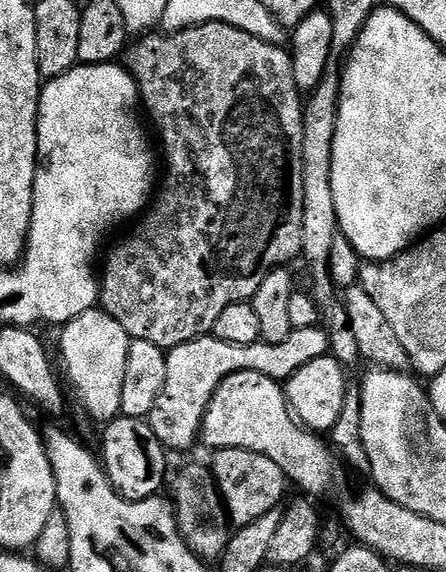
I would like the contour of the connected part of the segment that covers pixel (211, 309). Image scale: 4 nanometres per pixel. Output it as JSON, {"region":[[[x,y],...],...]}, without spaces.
{"region":[[[210,21],[210,22],[209,22],[209,23],[205,23],[205,24],[204,24],[204,25],[191,25],[191,26],[190,26],[190,27],[189,27],[189,28],[188,28],[188,29],[183,29],[183,30],[181,30],[181,31],[180,31],[180,33],[167,33],[167,34],[166,34],[166,35],[162,35],[162,36],[163,36],[163,37],[153,37],[153,36],[155,36],[155,35],[143,35],[143,36],[140,36],[140,37],[139,37],[139,38],[138,38],[138,40],[136,40],[136,41],[139,41],[139,42],[137,42],[137,43],[136,43],[136,45],[135,45],[135,42],[134,42],[134,44],[132,44],[132,45],[131,45],[131,46],[130,46],[130,48],[128,48],[128,49],[127,49],[127,50],[126,50],[126,53],[125,53],[125,68],[126,68],[126,69],[127,69],[127,70],[129,70],[129,71],[130,71],[130,72],[131,72],[131,77],[132,77],[132,78],[133,78],[133,79],[134,79],[134,81],[135,81],[135,82],[136,82],[136,83],[137,83],[137,87],[138,87],[138,88],[139,88],[139,99],[140,99],[140,102],[141,102],[141,105],[142,105],[142,108],[143,108],[143,109],[144,109],[144,110],[145,110],[145,113],[146,113],[146,116],[147,116],[147,117],[148,117],[148,118],[149,118],[149,121],[150,121],[150,117],[149,117],[149,116],[151,116],[151,121],[152,121],[152,123],[153,123],[153,124],[155,124],[155,129],[156,129],[156,131],[157,131],[157,132],[159,132],[159,141],[160,141],[160,143],[161,143],[161,144],[163,144],[163,153],[164,153],[164,155],[165,155],[165,156],[167,156],[167,186],[165,186],[165,187],[164,187],[164,189],[163,189],[163,190],[161,190],[161,191],[160,191],[160,193],[159,193],[159,190],[158,190],[158,193],[157,193],[157,196],[156,196],[156,197],[155,197],[155,198],[154,198],[154,201],[153,201],[153,204],[152,204],[152,205],[151,205],[151,206],[150,206],[150,208],[148,208],[148,209],[147,209],[147,210],[146,210],[146,212],[144,212],[144,213],[143,213],[143,214],[142,214],[142,217],[141,217],[141,220],[140,220],[140,221],[139,221],[139,222],[138,222],[138,224],[136,224],[136,225],[135,225],[135,226],[134,226],[134,228],[135,228],[135,227],[136,227],[136,229],[135,229],[135,230],[133,230],[133,231],[132,231],[132,233],[131,233],[131,234],[129,234],[129,235],[128,235],[128,237],[127,237],[127,238],[125,238],[125,239],[124,239],[124,241],[123,241],[123,242],[121,242],[121,243],[120,243],[120,245],[119,245],[119,246],[117,246],[117,247],[116,247],[116,249],[115,249],[115,250],[113,250],[113,251],[112,251],[112,253],[111,253],[111,254],[109,254],[109,255],[108,255],[108,257],[107,257],[107,266],[105,266],[105,267],[104,267],[104,269],[101,269],[101,280],[100,280],[100,283],[99,283],[99,299],[98,299],[98,304],[99,304],[99,305],[100,305],[100,306],[101,306],[101,308],[103,308],[103,310],[104,310],[104,311],[105,311],[105,312],[107,312],[107,313],[108,313],[108,314],[109,314],[109,315],[110,315],[110,316],[111,316],[111,317],[112,317],[112,318],[113,318],[113,319],[117,319],[117,323],[121,323],[121,327],[125,327],[125,331],[126,331],[126,332],[127,332],[127,334],[128,334],[128,335],[130,335],[130,336],[131,336],[131,337],[132,337],[132,338],[133,338],[133,339],[134,339],[134,340],[136,340],[136,341],[144,341],[144,342],[145,342],[145,343],[153,343],[153,344],[154,344],[154,345],[156,345],[156,346],[157,346],[157,347],[161,347],[161,348],[162,348],[162,349],[163,349],[163,350],[164,350],[164,351],[166,351],[166,350],[168,350],[168,349],[172,349],[172,348],[173,348],[173,347],[181,347],[181,343],[189,343],[189,342],[190,342],[190,341],[192,341],[192,340],[193,340],[193,339],[197,339],[197,338],[198,338],[198,337],[205,337],[205,336],[208,336],[208,334],[210,334],[210,333],[211,333],[211,332],[212,332],[212,330],[214,330],[214,327],[215,327],[215,324],[216,324],[216,323],[217,323],[217,319],[218,319],[218,317],[219,317],[219,316],[221,316],[221,311],[225,311],[225,307],[233,307],[233,306],[234,306],[234,305],[236,305],[236,303],[237,303],[237,302],[238,302],[238,301],[246,301],[246,302],[250,302],[250,300],[251,300],[251,296],[252,296],[252,295],[253,295],[253,294],[254,294],[254,293],[255,293],[255,292],[256,292],[256,291],[257,291],[257,287],[261,287],[261,283],[262,283],[262,282],[263,282],[263,280],[264,280],[264,279],[265,279],[265,275],[269,275],[269,271],[270,271],[270,270],[271,270],[271,269],[278,269],[278,268],[280,268],[280,267],[287,267],[287,266],[290,266],[290,265],[291,265],[291,264],[292,264],[292,263],[291,263],[291,262],[290,262],[290,261],[291,261],[291,260],[293,260],[293,259],[294,259],[294,257],[296,257],[296,258],[298,258],[298,257],[299,257],[299,256],[300,256],[300,254],[302,254],[302,252],[303,252],[303,248],[302,248],[302,247],[301,247],[301,211],[302,211],[302,210],[303,210],[303,208],[304,208],[304,207],[305,207],[305,186],[303,186],[303,183],[302,183],[302,180],[301,180],[301,167],[302,167],[302,166],[303,166],[303,164],[302,164],[302,163],[301,163],[301,135],[302,135],[302,134],[303,134],[303,102],[304,102],[304,100],[305,100],[305,97],[304,97],[304,94],[303,94],[303,93],[302,93],[302,92],[301,92],[301,90],[299,90],[299,88],[298,88],[298,87],[297,87],[297,83],[296,83],[296,82],[295,82],[295,80],[294,80],[294,79],[293,79],[293,63],[292,63],[292,62],[291,62],[291,55],[290,55],[290,52],[288,52],[288,50],[287,50],[287,49],[286,49],[286,48],[284,48],[284,46],[283,46],[283,45],[274,45],[274,44],[273,44],[273,43],[269,43],[269,42],[268,42],[268,41],[266,41],[266,40],[265,40],[265,39],[257,39],[257,35],[249,35],[249,31],[241,31],[241,30],[240,30],[240,29],[238,29],[238,28],[237,28],[237,27],[233,27],[233,26],[232,26],[232,25],[230,25],[230,24],[229,24],[229,23],[221,23],[221,22],[220,22],[220,21]]]}

